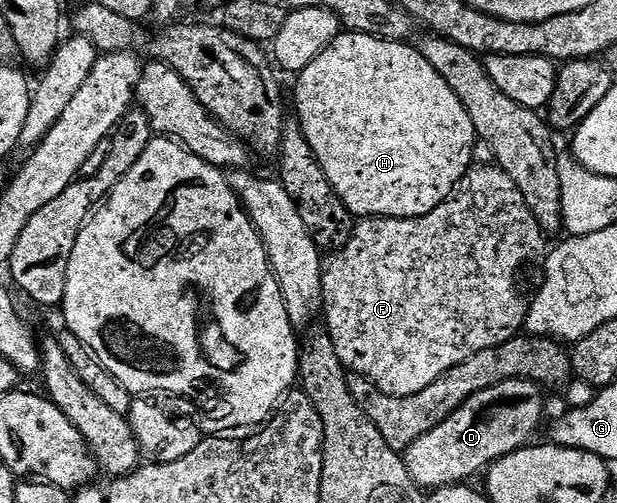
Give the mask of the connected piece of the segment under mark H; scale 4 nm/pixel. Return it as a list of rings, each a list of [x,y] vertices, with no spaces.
[[[343,31],[337,39],[333,39],[333,43],[329,43],[329,47],[325,47],[325,51],[321,51],[321,55],[317,55],[317,59],[313,59],[313,63],[309,63],[309,67],[305,67],[305,71],[297,75],[296,81],[299,81],[295,85],[295,113],[299,116],[297,124],[302,129],[305,139],[309,139],[309,147],[313,147],[313,155],[317,155],[317,163],[325,167],[325,175],[329,175],[333,191],[337,191],[347,210],[354,213],[356,218],[429,215],[429,211],[447,201],[455,192],[460,179],[466,177],[468,169],[472,168],[477,148],[473,119],[469,119],[469,111],[461,107],[461,99],[453,95],[449,83],[445,83],[445,79],[441,79],[441,75],[433,71],[429,59],[425,59],[425,55],[421,55],[414,44],[386,41],[373,35]]]

